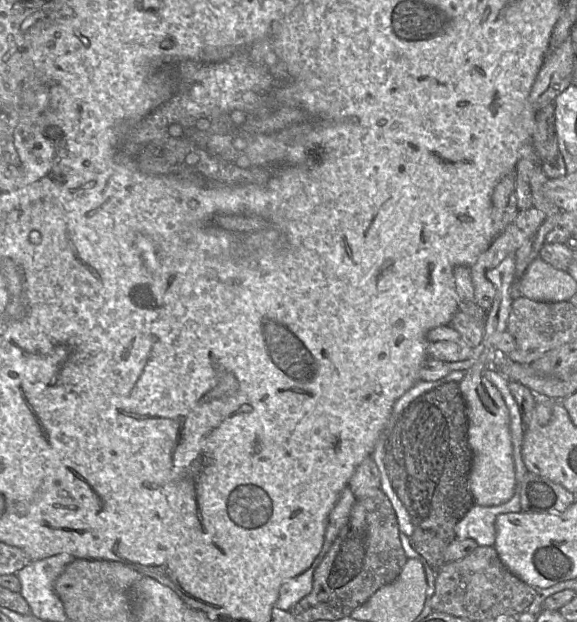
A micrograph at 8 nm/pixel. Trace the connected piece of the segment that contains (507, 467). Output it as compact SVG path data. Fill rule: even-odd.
M516 253L506 257L496 268L487 272L488 280L495 286L496 294L492 308L488 310L485 320L484 336L481 344L473 349L474 360L471 368L465 371L464 378L459 383L463 399L466 404L468 418L468 444L472 452L472 467L469 475L469 487L476 505L495 506L511 499L516 491L516 475L513 460L513 448L510 434L510 417L508 407L499 390L485 377L486 371L495 369L494 358L497 357L497 344L501 335L507 330L513 301L511 287L515 282Z

